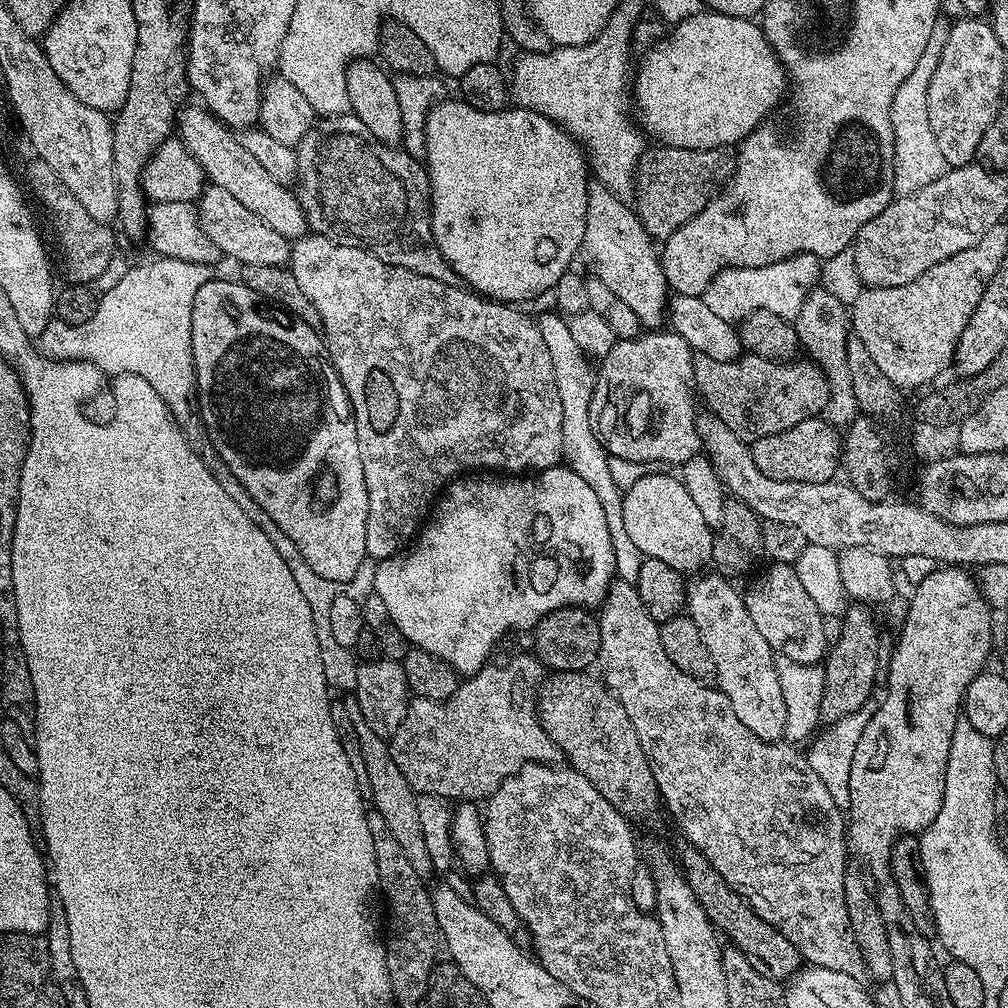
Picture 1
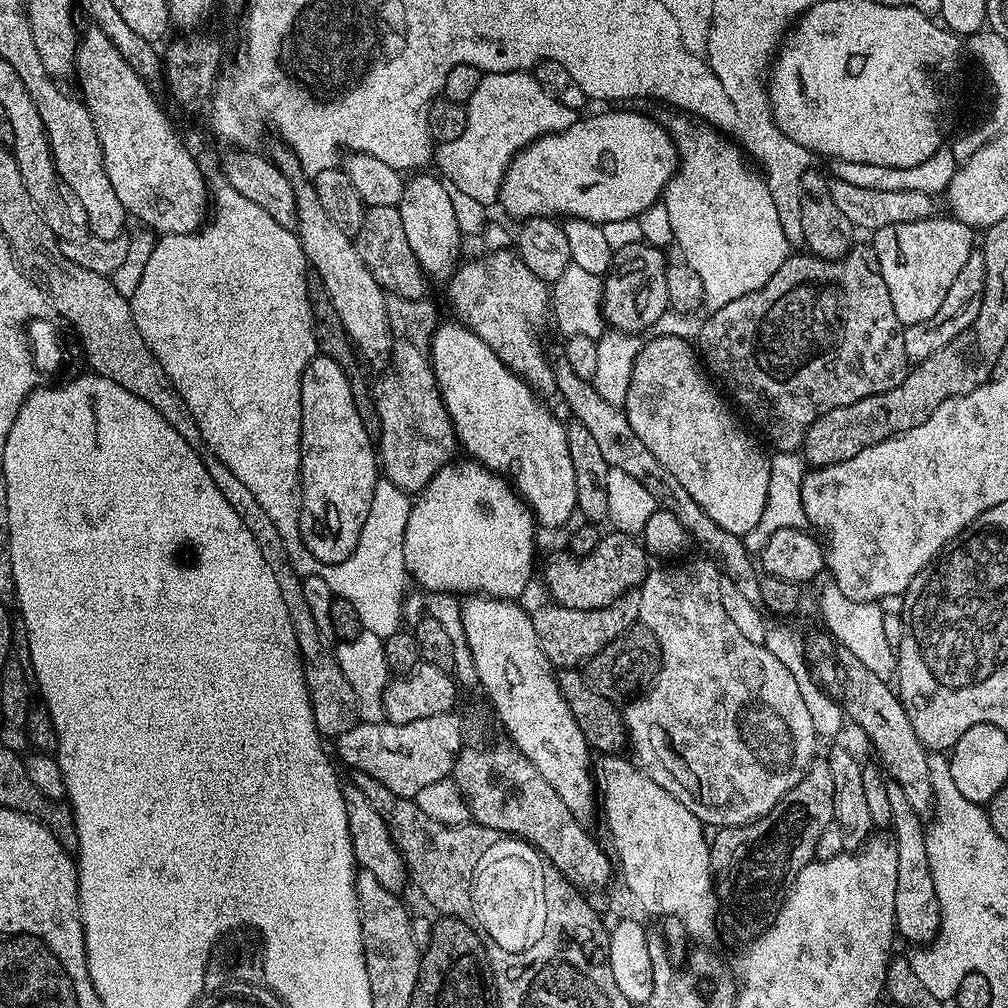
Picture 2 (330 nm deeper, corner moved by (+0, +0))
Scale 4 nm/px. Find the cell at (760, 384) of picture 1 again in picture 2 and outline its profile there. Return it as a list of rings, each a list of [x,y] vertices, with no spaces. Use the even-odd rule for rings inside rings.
[[[854,246],[846,255],[837,260],[823,260],[811,254],[804,256],[789,255],[782,266],[758,290],[750,294],[742,294],[742,298],[734,298],[734,302],[726,302],[726,306],[715,309],[712,317],[700,328],[700,344],[698,352],[706,365],[707,371],[721,385],[728,387],[727,395],[736,399],[735,407],[745,412],[754,423],[760,427],[760,432],[773,444],[776,452],[800,452],[804,446],[804,439],[810,430],[810,426],[822,414],[834,410],[838,406],[850,406],[867,396],[882,394],[886,390],[894,390],[908,377],[910,365],[906,358],[906,342],[904,341],[904,328],[898,322],[898,314],[894,314],[894,302],[890,302],[890,290],[886,290],[886,281],[882,278],[882,270],[878,266],[878,258],[870,246]]]

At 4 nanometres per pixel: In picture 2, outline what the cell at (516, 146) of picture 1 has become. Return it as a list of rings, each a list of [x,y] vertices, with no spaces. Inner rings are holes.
[[[600,112],[597,116],[578,118],[574,126],[566,130],[557,132],[549,131],[547,136],[539,136],[535,142],[528,144],[510,162],[510,166],[504,175],[504,181],[500,184],[500,194],[498,197],[499,207],[504,207],[516,222],[533,220],[535,216],[546,216],[549,218],[571,218],[573,220],[589,220],[601,226],[608,224],[620,224],[623,220],[635,221],[652,204],[657,203],[664,195],[664,188],[670,182],[670,178],[675,174],[678,167],[678,153],[676,144],[672,140],[672,135],[668,133],[667,127],[656,120],[651,120],[648,116],[643,116],[640,112]]]

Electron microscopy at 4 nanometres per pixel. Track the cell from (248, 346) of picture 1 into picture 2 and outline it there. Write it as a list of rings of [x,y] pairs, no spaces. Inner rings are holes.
[[[317,355],[306,366],[300,383],[300,401],[302,402],[302,430],[300,431],[300,538],[308,556],[318,558],[324,564],[337,564],[346,558],[358,546],[358,534],[362,534],[362,526],[366,526],[366,516],[373,501],[375,484],[378,479],[378,452],[374,447],[374,437],[366,434],[366,426],[362,426],[362,418],[358,418],[358,406],[354,406],[354,394],[350,390],[350,382],[346,374],[342,374],[342,366],[334,362],[334,358]]]

